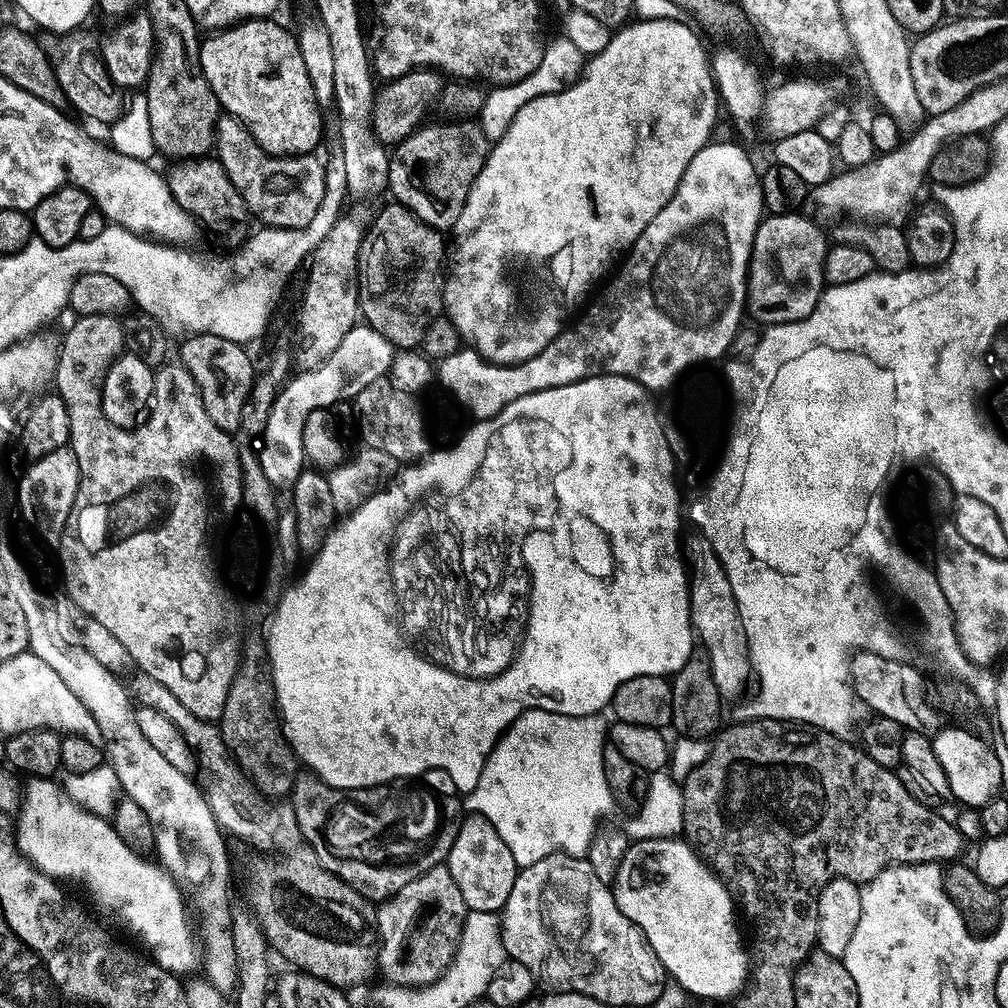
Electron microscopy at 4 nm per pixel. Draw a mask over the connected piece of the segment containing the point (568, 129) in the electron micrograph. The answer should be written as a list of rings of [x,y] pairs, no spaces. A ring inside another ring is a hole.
[[[637,19],[619,29],[609,45],[587,61],[583,78],[558,94],[546,94],[542,98],[534,98],[534,102],[526,102],[526,106],[514,114],[510,130],[506,130],[506,134],[502,134],[502,138],[491,145],[488,159],[484,161],[478,178],[472,184],[462,214],[454,225],[456,237],[450,240],[450,263],[444,281],[444,312],[457,328],[461,341],[475,348],[482,359],[491,364],[521,364],[550,346],[556,336],[565,331],[572,311],[587,298],[588,291],[608,271],[613,271],[617,261],[638,242],[642,230],[646,230],[646,226],[658,218],[662,206],[674,198],[674,190],[678,190],[678,182],[682,174],[686,174],[690,158],[694,158],[694,154],[698,154],[698,150],[702,150],[713,139],[718,89],[712,79],[709,53],[704,53],[704,44],[696,37],[697,29],[688,26],[682,20]]]

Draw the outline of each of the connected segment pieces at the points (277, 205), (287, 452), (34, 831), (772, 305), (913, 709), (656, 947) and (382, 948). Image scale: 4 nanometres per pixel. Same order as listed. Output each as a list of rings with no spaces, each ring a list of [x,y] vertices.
[[[221,114],[216,119],[214,156],[226,170],[230,182],[244,199],[245,209],[270,227],[306,227],[324,196],[324,165],[315,155],[271,156],[248,133],[243,122],[234,116]]]
[[[357,322],[321,365],[297,371],[297,376],[292,376],[281,387],[266,418],[262,435],[264,445],[260,444],[258,448],[262,471],[274,489],[291,489],[293,482],[305,471],[302,430],[309,414],[327,409],[332,406],[328,404],[335,400],[351,401],[376,379],[387,377],[392,370],[393,355],[394,345],[387,338],[378,334],[378,330],[374,330],[366,322]]]
[[[37,776],[29,779],[22,788],[22,807],[18,813],[17,844],[35,868],[57,881],[77,880],[88,887],[88,892],[104,908],[109,908],[130,931],[141,936],[152,947],[151,959],[161,964],[167,972],[188,974],[198,964],[198,948],[194,943],[194,928],[188,925],[189,913],[186,901],[171,876],[159,863],[150,864],[141,853],[130,850],[122,838],[118,838],[115,827],[105,817],[96,816],[80,808],[68,796],[55,779]]]
[[[782,212],[779,214],[765,215],[764,219],[760,221],[758,230],[756,231],[756,240],[752,244],[752,257],[748,263],[748,302],[746,305],[747,311],[752,312],[760,320],[765,320],[765,325],[771,326],[773,324],[789,324],[795,320],[806,318],[816,308],[816,304],[820,301],[820,295],[824,293],[826,283],[824,280],[823,264],[826,262],[826,256],[830,247],[830,240],[824,237],[824,232],[812,220],[807,220],[806,217],[800,216],[804,214],[797,214],[796,212]]]
[[[873,652],[855,654],[852,659],[852,680],[857,699],[872,708],[875,715],[898,722],[907,731],[935,735],[943,722],[928,698],[927,677],[916,668],[900,667],[896,660],[884,659]]]
[[[683,838],[646,839],[629,843],[617,866],[616,877],[610,887],[618,910],[626,918],[636,921],[642,934],[650,942],[654,954],[662,962],[665,973],[685,989],[689,997],[727,1001],[741,991],[750,974],[746,944],[740,941],[742,928],[738,923],[738,909],[733,898],[715,873]]]
[[[448,867],[426,870],[377,908],[380,909],[375,909],[374,923],[378,929],[379,971],[384,971],[391,983],[405,986],[423,986],[435,981],[456,953],[464,917],[469,913]]]

